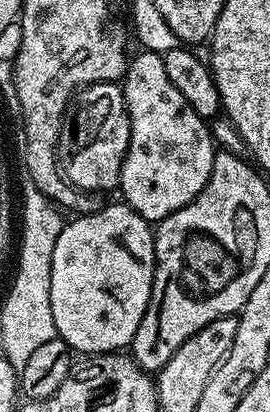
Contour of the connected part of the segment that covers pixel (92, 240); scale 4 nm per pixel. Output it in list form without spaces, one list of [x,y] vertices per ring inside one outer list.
[[[116,202],[110,207],[103,205],[90,215],[70,218],[59,233],[59,241],[55,241],[55,253],[51,253],[51,317],[55,317],[57,338],[81,357],[108,355],[128,348],[151,297],[154,228],[150,220],[132,211],[128,203]]]

